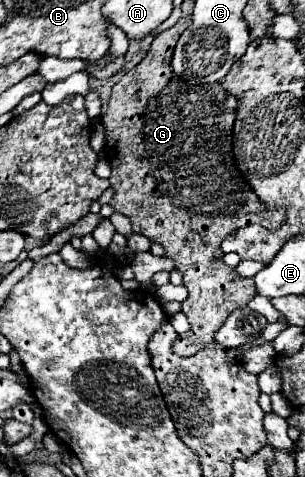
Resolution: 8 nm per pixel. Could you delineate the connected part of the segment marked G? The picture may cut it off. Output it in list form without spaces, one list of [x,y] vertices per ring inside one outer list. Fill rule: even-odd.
[[[150,48],[146,58],[124,74],[124,78],[112,88],[108,110],[102,116],[106,132],[104,154],[112,164],[110,184],[114,188],[114,196],[110,206],[130,218],[136,234],[146,236],[150,242],[156,242],[166,250],[166,256],[174,260],[176,270],[184,276],[184,286],[188,288],[182,312],[190,322],[190,330],[174,342],[174,352],[178,356],[192,356],[202,350],[206,342],[214,340],[214,332],[226,322],[226,316],[230,316],[236,308],[248,306],[248,302],[256,296],[254,278],[244,278],[222,262],[222,240],[250,222],[258,222],[268,230],[278,230],[286,222],[286,210],[266,206],[250,188],[244,174],[236,168],[232,152],[236,110],[238,98],[224,90],[220,82],[182,84],[182,80],[178,80],[174,70],[166,68],[166,64],[158,64],[158,68],[154,68],[154,48]]]

